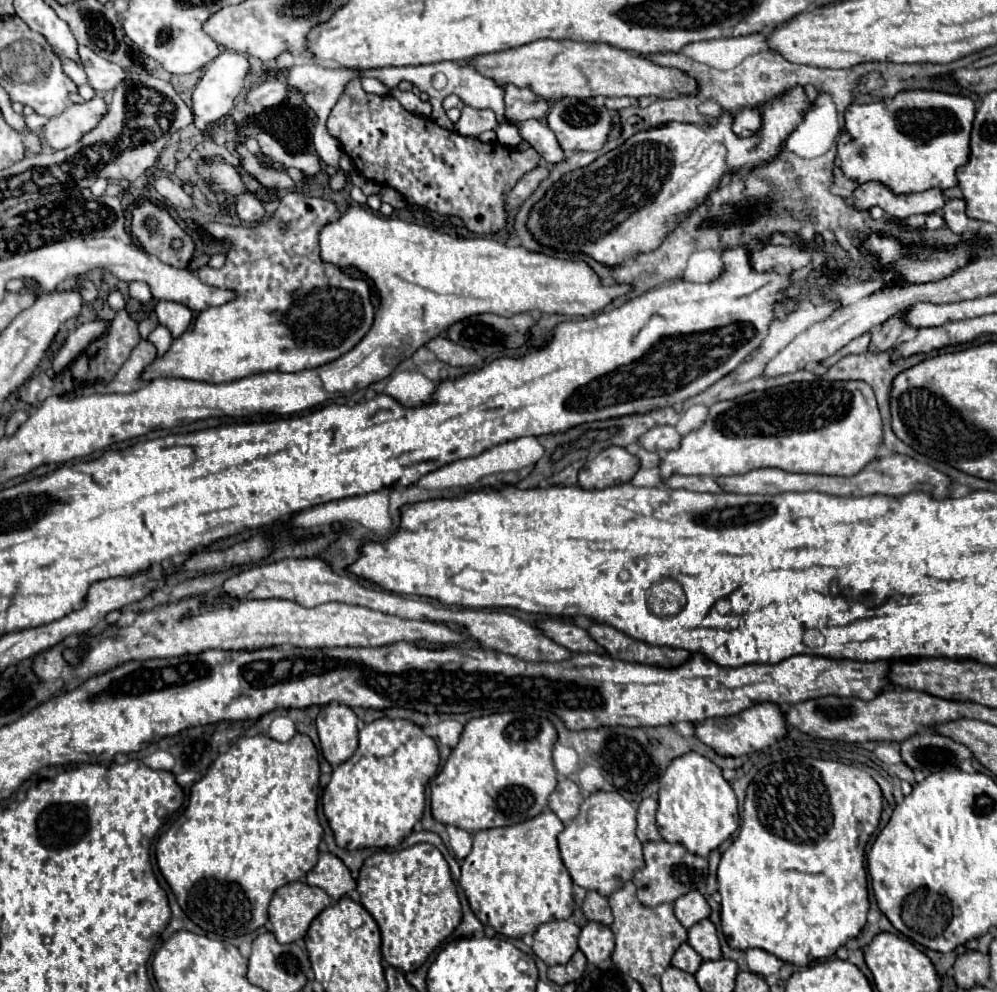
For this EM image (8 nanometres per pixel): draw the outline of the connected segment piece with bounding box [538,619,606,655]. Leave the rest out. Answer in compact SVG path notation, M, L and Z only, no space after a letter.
M548 619L548 621L542 621L538 623L538 627L556 643L568 647L570 651L578 653L578 651L594 651L598 655L606 655L606 651L588 635L586 629L580 629L576 627L574 623L568 623L568 621L560 621L560 619Z

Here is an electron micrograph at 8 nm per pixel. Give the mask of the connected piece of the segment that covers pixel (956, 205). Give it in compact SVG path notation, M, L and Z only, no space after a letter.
M948 199L946 205L942 207L942 217L946 221L946 227L958 235L966 235L966 233L978 233L980 229L980 221L970 219L964 213L964 201L962 199Z

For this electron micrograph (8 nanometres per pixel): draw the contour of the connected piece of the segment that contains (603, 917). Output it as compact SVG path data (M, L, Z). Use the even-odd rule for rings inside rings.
M588 891L584 905L582 905L582 911L588 921L596 921L602 925L612 923L612 909L608 905L608 899L596 891Z

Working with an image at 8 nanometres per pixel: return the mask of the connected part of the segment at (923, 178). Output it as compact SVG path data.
M906 89L892 99L876 103L852 103L846 109L846 125L838 139L840 169L856 183L878 181L890 187L896 195L954 187L958 185L956 169L962 167L970 155L970 129L974 115L976 105L970 97L926 89Z

